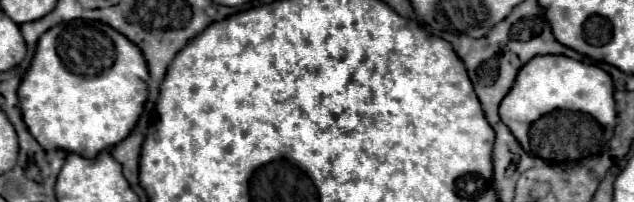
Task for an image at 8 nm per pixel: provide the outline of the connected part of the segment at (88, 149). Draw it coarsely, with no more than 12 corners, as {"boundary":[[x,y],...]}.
{"boundary":[[100,21],[48,29],[20,89],[44,149],[96,157],[146,97],[136,43]]}

